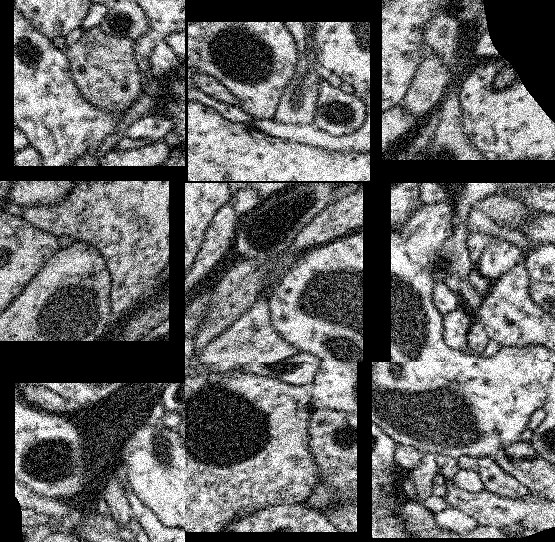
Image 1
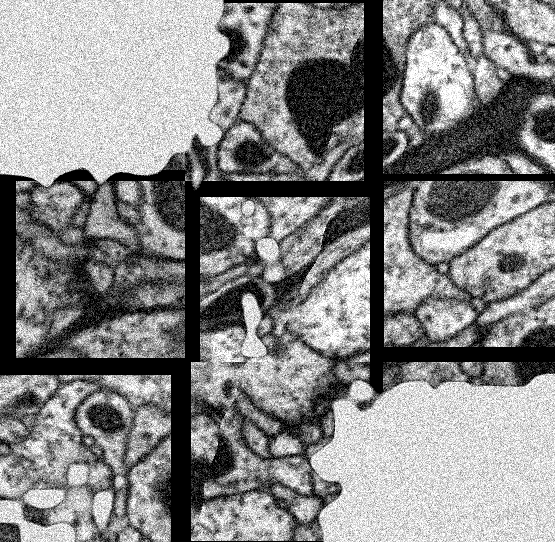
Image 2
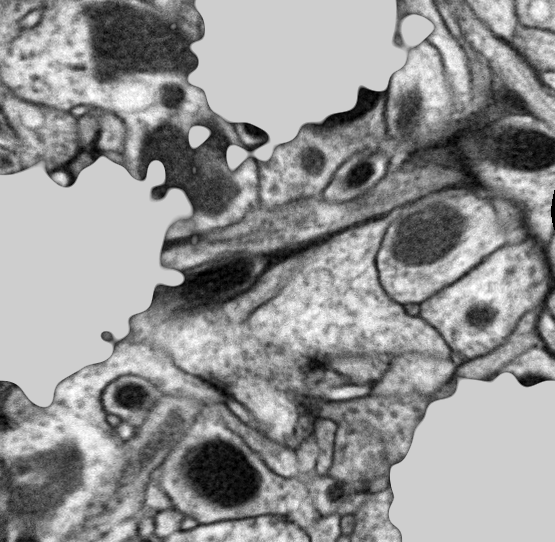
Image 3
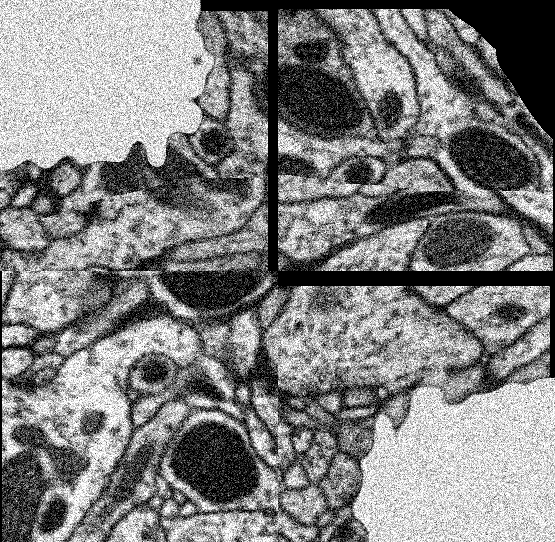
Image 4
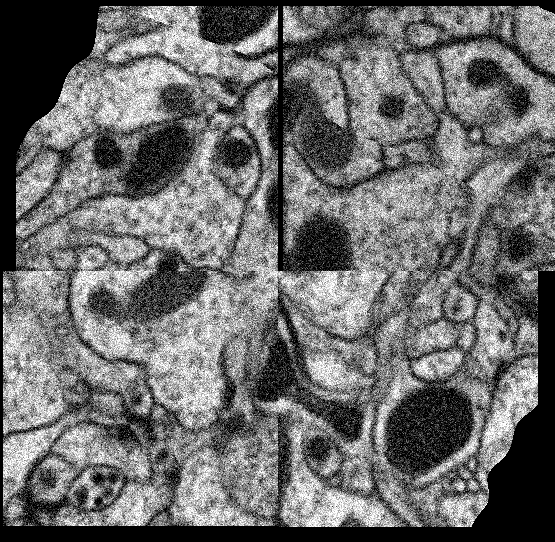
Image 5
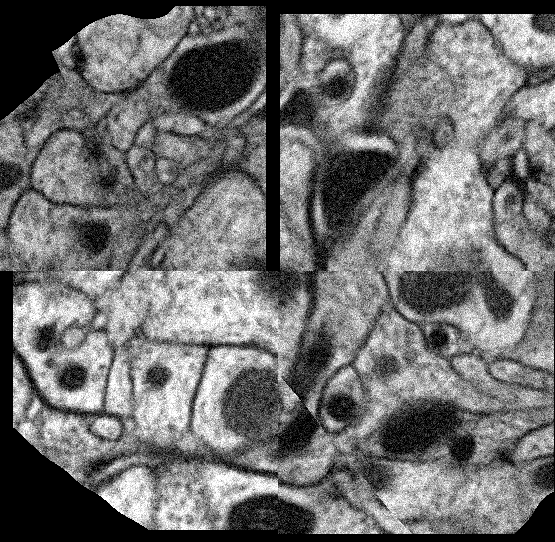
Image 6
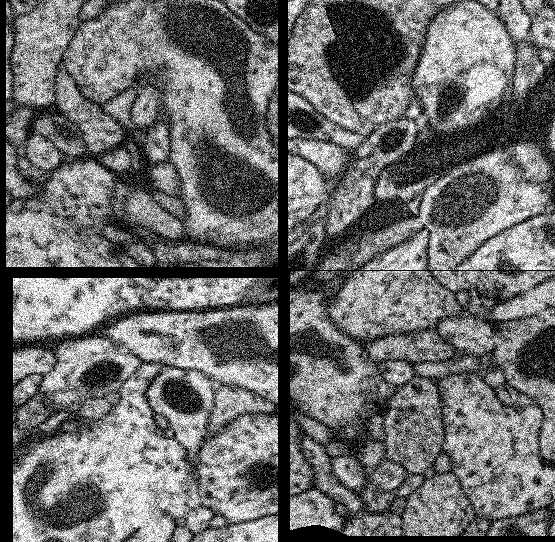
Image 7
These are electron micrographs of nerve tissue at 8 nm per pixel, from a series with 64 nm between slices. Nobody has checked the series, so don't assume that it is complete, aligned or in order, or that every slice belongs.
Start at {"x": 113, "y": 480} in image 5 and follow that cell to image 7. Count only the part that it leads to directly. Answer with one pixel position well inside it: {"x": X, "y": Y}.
{"x": 39, "y": 151}

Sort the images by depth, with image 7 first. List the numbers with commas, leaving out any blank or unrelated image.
7, 2, 1, 3, 4, 6, 5

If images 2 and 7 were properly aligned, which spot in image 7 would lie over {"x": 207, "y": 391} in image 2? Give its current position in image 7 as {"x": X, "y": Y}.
{"x": 263, "y": 388}

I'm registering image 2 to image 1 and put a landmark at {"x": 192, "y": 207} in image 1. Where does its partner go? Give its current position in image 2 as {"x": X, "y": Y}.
{"x": 316, "y": 315}

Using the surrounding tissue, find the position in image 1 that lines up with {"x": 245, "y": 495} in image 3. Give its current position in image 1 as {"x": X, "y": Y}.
{"x": 217, "y": 39}

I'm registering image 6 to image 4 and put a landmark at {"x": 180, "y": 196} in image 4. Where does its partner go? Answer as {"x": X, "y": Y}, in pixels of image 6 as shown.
{"x": 441, "y": 265}

